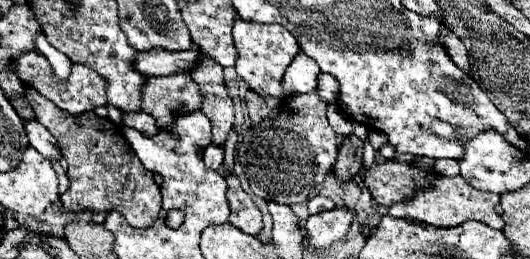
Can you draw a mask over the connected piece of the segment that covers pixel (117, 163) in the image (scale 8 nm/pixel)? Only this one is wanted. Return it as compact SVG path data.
M25 88L25 98L31 102L35 118L57 138L61 154L67 160L71 186L65 194L61 194L61 202L67 212L79 212L85 208L95 212L117 210L131 226L137 228L151 226L159 218L159 186L153 180L153 172L139 162L117 124L95 116L95 112L71 116L45 96L39 96L35 88Z

